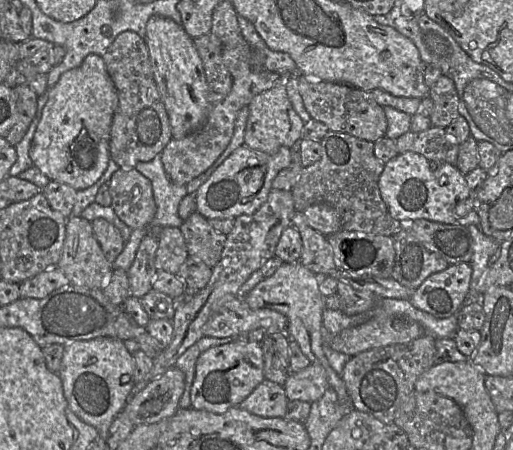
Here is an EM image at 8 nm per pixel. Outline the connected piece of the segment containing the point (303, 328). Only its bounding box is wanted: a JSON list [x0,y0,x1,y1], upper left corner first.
[244,262,351,405]

